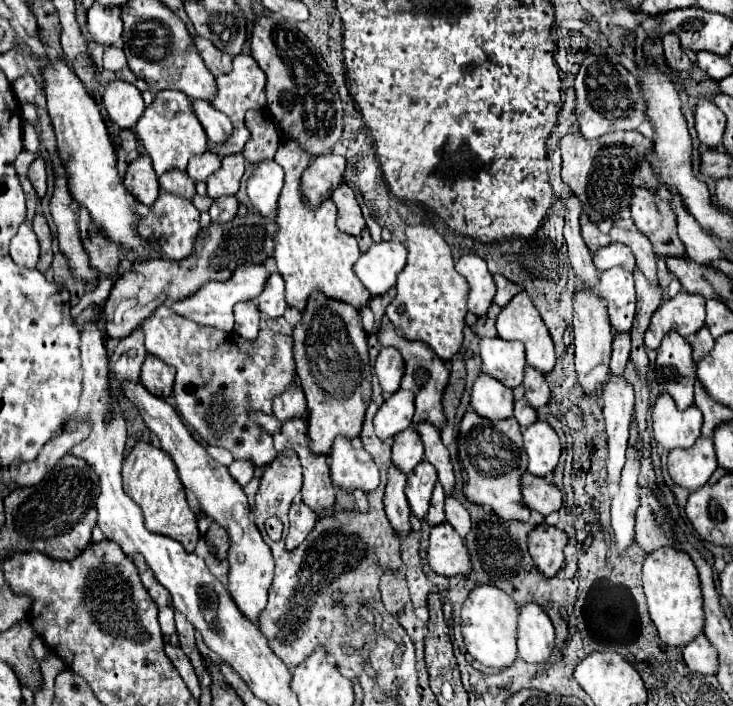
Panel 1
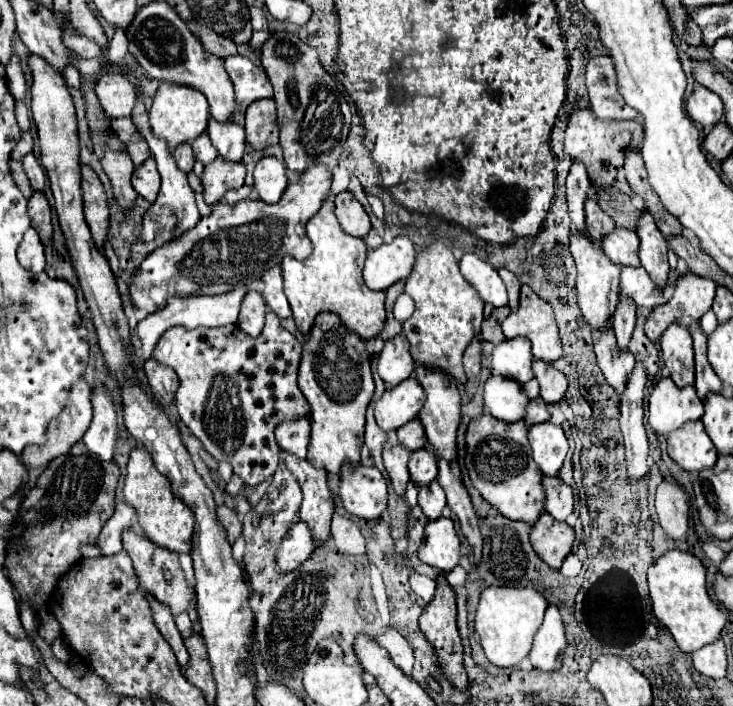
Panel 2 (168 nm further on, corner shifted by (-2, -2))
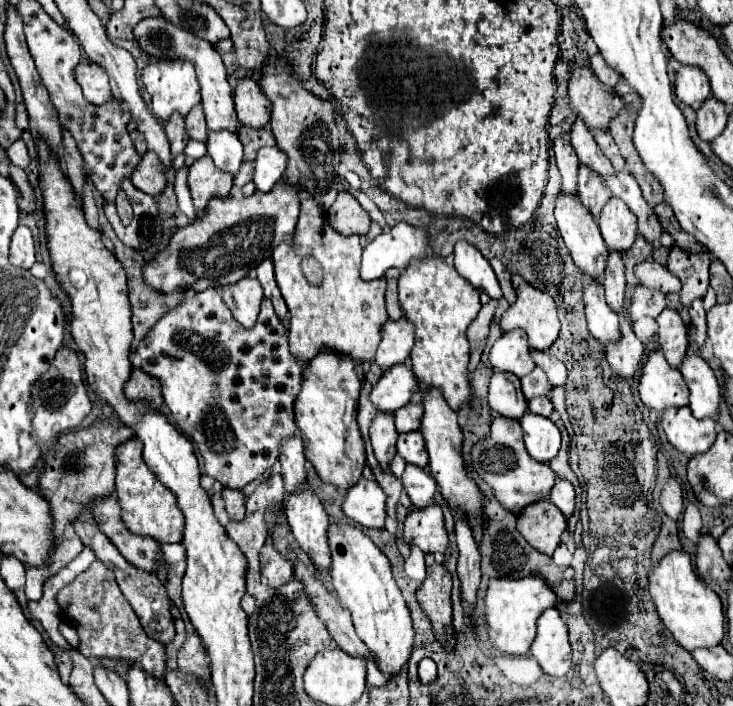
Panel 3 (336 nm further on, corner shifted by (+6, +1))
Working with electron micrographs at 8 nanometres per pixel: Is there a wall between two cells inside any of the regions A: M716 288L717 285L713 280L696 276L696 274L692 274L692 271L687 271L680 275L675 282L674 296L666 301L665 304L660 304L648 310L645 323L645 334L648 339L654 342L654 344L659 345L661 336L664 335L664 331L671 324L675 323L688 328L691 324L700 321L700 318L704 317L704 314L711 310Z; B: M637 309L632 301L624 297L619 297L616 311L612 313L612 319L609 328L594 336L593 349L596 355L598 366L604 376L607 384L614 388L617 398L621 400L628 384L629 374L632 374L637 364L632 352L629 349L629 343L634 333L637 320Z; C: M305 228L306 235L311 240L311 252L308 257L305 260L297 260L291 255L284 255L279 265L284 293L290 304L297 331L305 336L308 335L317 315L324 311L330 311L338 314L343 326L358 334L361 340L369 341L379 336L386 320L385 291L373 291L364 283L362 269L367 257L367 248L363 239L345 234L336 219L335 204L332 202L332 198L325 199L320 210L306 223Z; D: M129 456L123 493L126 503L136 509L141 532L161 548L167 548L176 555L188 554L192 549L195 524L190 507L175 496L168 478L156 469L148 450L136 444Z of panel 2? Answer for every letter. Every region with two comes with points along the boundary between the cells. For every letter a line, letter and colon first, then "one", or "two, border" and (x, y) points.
A: one
B: two, border (610, 325), (616, 343), (622, 349), (627, 350)
C: one
D: one

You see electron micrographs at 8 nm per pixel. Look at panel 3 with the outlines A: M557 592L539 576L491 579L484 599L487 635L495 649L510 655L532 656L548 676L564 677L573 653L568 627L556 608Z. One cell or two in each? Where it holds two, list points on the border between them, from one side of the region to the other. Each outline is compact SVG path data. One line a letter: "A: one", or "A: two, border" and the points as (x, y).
A: two, border (554, 608), (548, 608), (537, 619), (536, 634), (529, 646), (529, 653)

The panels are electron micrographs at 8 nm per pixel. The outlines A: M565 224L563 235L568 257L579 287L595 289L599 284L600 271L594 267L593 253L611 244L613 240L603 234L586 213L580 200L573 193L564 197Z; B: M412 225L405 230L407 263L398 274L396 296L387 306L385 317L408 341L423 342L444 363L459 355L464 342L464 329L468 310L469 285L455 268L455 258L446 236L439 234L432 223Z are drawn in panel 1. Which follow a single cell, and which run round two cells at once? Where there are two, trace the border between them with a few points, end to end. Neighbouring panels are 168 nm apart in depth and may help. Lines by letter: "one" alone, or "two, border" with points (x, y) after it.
A: two, border (583, 213), (579, 217), (580, 233), (587, 248), (592, 253)
B: one

